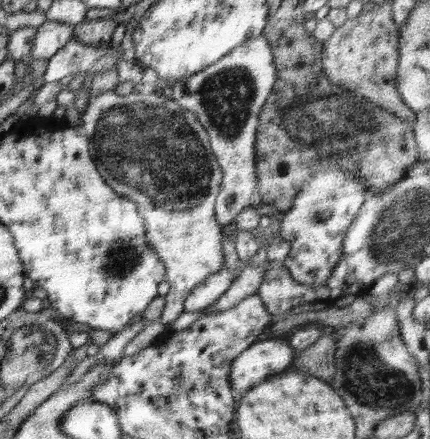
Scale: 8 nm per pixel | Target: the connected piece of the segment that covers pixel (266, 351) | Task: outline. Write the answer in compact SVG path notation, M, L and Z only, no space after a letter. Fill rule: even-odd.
M283 338L266 339L250 345L231 363L229 382L233 397L239 401L257 383L285 371L297 351Z

